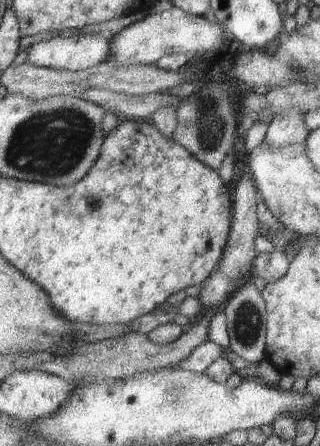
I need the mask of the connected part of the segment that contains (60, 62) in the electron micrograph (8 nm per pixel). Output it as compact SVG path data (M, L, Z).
M108 35L58 36L32 45L26 62L54 70L86 70L110 60L110 45L112 37Z

